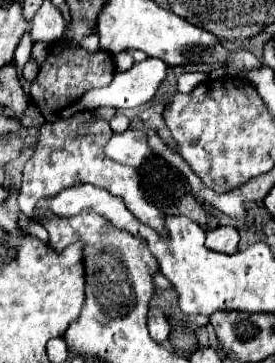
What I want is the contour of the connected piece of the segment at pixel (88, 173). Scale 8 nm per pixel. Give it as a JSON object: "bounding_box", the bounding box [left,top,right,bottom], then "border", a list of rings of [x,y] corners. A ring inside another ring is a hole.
{"bounding_box":[19,113,163,227],"border":[[[77,113],[73,119],[57,119],[55,123],[45,123],[39,129],[37,151],[31,157],[31,161],[25,163],[25,169],[23,169],[23,183],[21,183],[21,189],[19,189],[19,207],[21,207],[21,211],[25,215],[31,215],[37,201],[53,197],[59,191],[63,191],[67,187],[73,187],[73,185],[91,183],[95,187],[107,189],[113,195],[121,195],[121,199],[125,201],[125,207],[139,221],[145,221],[151,227],[161,227],[163,225],[161,223],[163,213],[155,205],[151,205],[151,203],[147,203],[143,199],[137,169],[127,167],[127,165],[119,165],[119,163],[109,161],[109,159],[105,159],[101,155],[101,147],[105,145],[109,135],[111,135],[109,123],[107,121],[91,123],[89,113]],[[83,127],[87,127],[87,129],[83,133],[79,133]]]}

